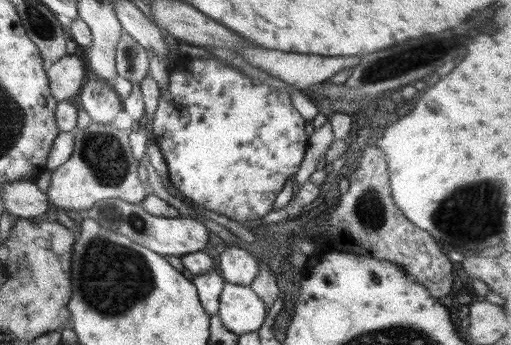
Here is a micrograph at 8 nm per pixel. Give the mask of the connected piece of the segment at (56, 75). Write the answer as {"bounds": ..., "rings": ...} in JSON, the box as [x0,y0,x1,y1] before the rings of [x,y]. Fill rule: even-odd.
{"bounds":[46,55,86,101],"rings":[[[66,55],[46,69],[49,89],[57,101],[76,101],[86,81],[84,64],[76,55]]]}

